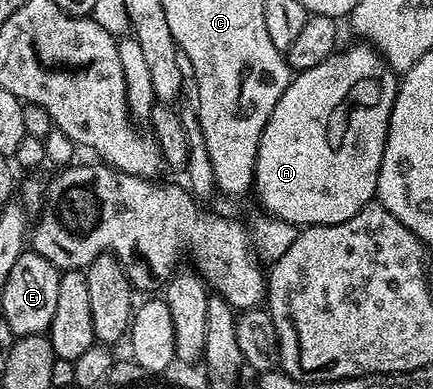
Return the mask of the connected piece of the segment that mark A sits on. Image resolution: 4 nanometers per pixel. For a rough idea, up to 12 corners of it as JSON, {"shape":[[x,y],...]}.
{"shape":[[367,42],[297,72],[255,195],[297,226],[373,203],[397,73]]}

